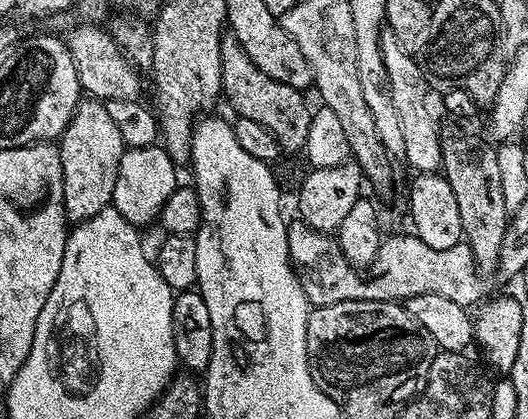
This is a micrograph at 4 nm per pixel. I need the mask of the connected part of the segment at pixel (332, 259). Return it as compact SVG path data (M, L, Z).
M301 221L287 222L286 232L290 264L311 308L336 305L340 301L405 301L420 293L437 293L467 309L473 308L473 303L483 302L483 276L476 270L472 249L464 241L452 245L452 249L432 249L413 233L387 234L374 260L361 271L347 261L333 234L314 231Z

